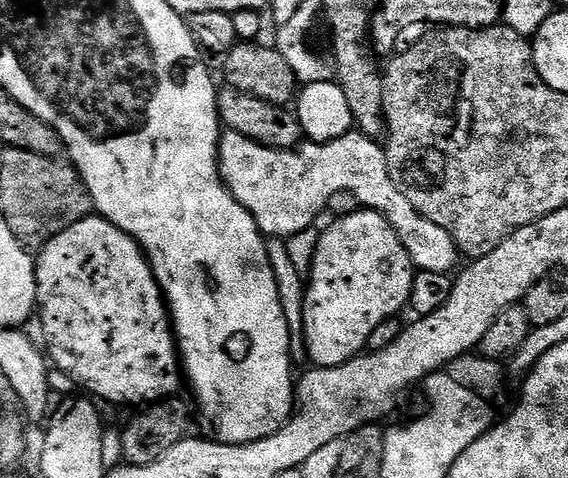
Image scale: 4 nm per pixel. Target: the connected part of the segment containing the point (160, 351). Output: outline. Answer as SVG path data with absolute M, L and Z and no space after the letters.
M91 214L46 241L38 255L34 260L36 306L51 363L93 392L97 401L147 406L175 397L180 380L182 384L178 345L164 294L139 242L103 216Z

